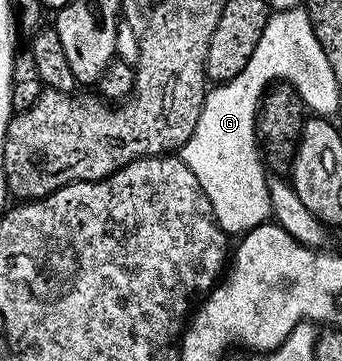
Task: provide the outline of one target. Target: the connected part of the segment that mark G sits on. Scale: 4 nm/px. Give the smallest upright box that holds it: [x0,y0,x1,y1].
[180,63,272,235]

